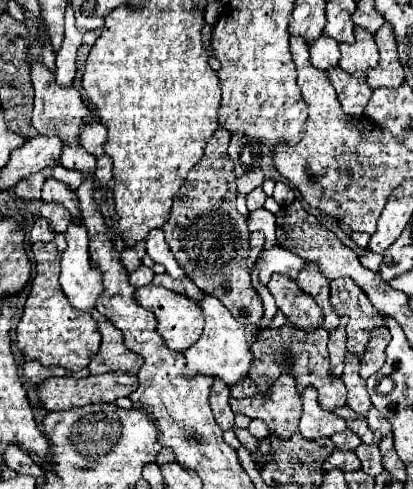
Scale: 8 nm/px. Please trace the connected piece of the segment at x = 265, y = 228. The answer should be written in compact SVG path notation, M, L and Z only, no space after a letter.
M259 208L259 210L251 212L247 218L247 224L249 224L251 232L259 230L265 234L265 248L271 248L273 244L277 244L277 240L275 240L275 216L269 210Z

